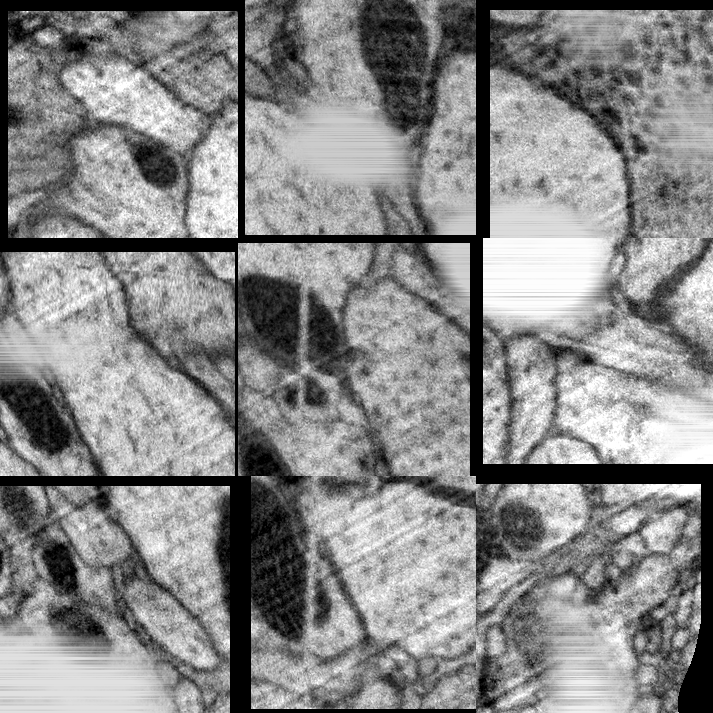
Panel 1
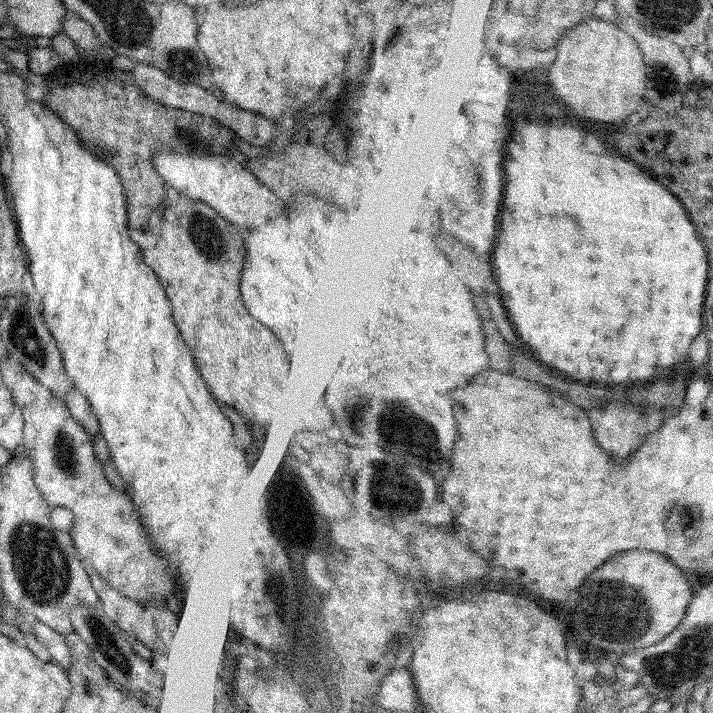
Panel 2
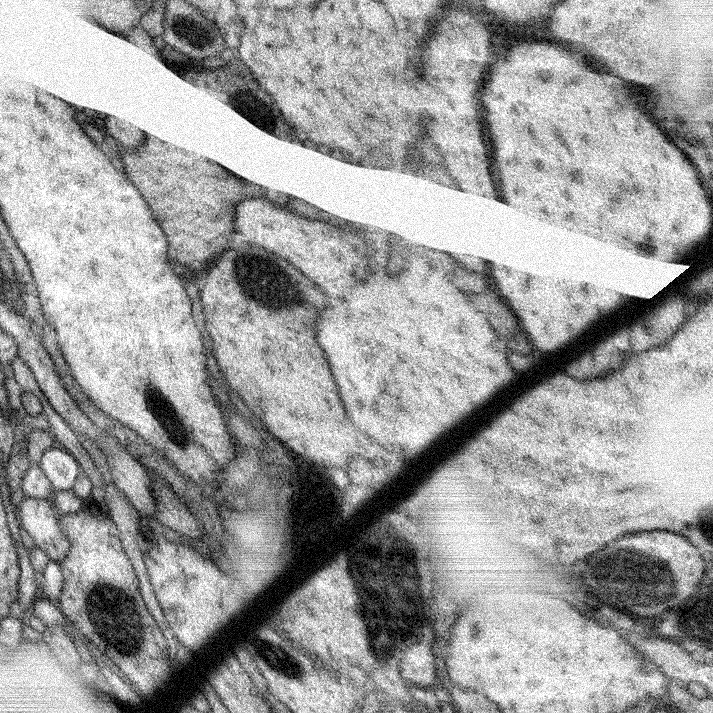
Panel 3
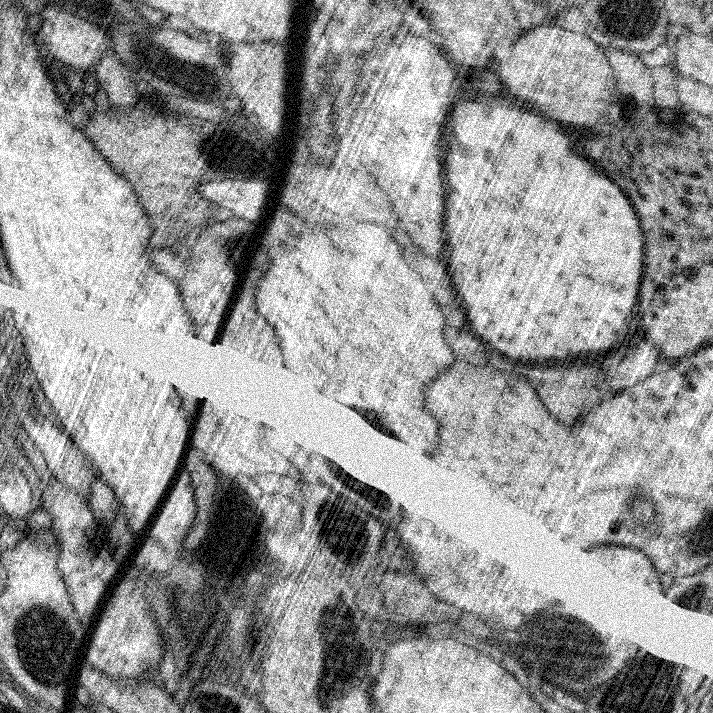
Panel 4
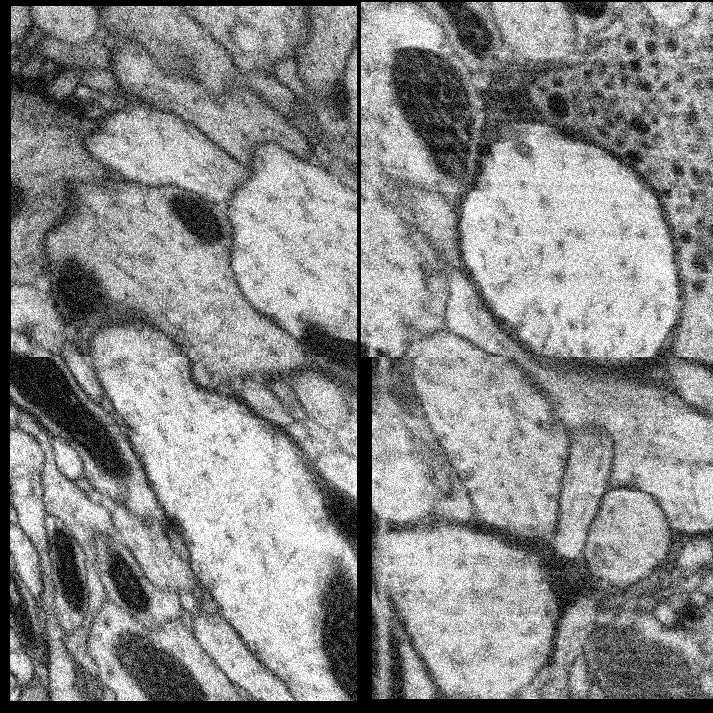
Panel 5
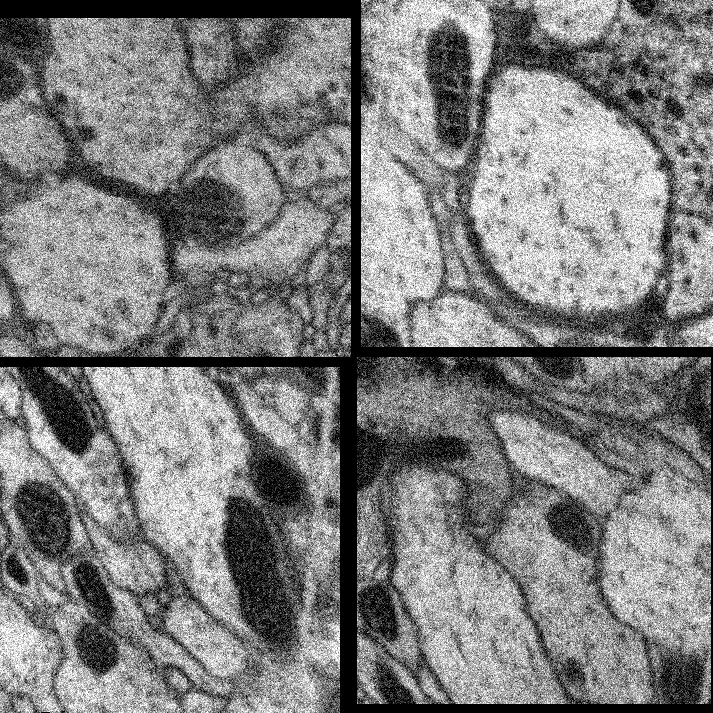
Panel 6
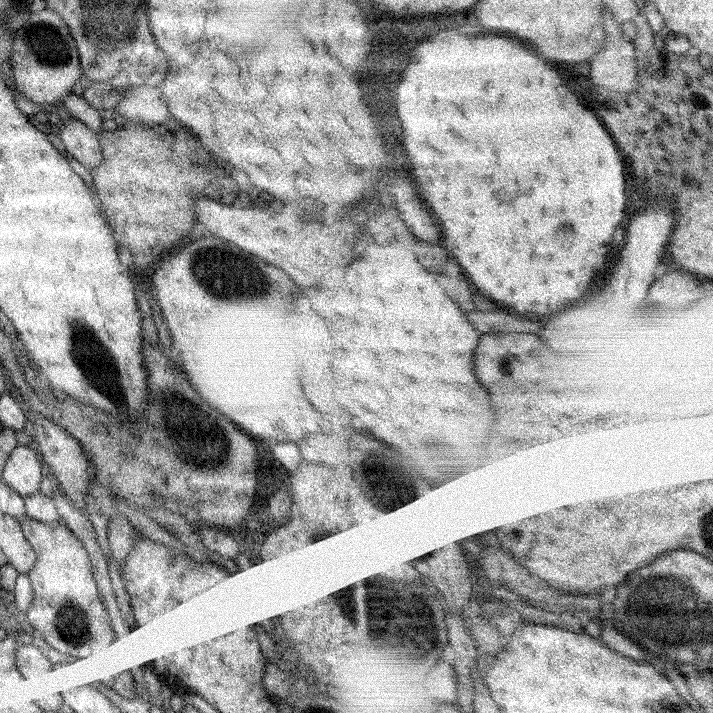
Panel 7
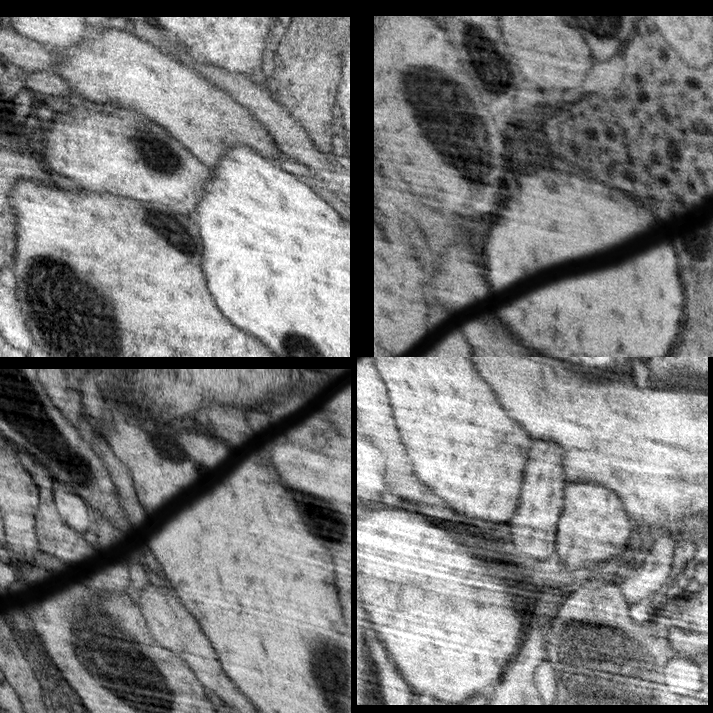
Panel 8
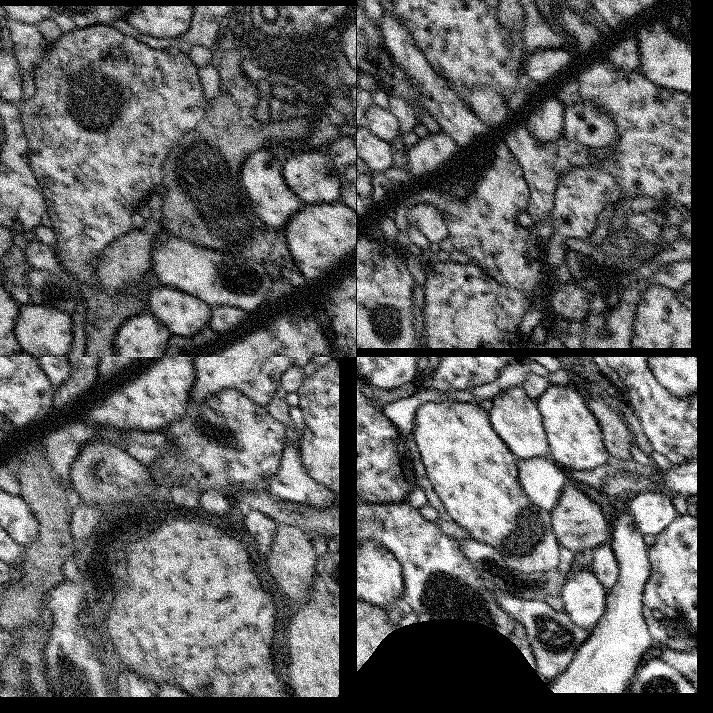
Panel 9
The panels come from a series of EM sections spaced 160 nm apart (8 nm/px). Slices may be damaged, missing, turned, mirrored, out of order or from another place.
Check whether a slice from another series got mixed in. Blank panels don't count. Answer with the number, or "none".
9

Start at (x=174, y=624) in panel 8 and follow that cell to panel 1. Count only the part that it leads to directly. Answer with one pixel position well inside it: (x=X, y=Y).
(x=167, y=623)

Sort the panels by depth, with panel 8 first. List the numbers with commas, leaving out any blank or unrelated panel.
8, 5, 1, 6, 2, 4, 3, 7

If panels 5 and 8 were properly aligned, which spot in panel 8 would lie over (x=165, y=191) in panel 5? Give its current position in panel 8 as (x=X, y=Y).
(x=152, y=211)

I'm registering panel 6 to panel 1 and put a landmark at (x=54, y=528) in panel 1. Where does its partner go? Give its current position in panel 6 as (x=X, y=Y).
(x=77, y=529)

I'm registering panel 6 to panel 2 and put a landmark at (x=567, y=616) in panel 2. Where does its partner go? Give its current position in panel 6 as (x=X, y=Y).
(x=175, y=216)

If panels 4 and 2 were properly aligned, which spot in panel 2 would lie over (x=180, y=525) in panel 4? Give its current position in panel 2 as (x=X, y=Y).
(x=217, y=482)

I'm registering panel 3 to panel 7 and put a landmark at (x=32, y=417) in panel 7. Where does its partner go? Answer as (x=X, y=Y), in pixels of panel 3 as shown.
(x=72, y=424)

